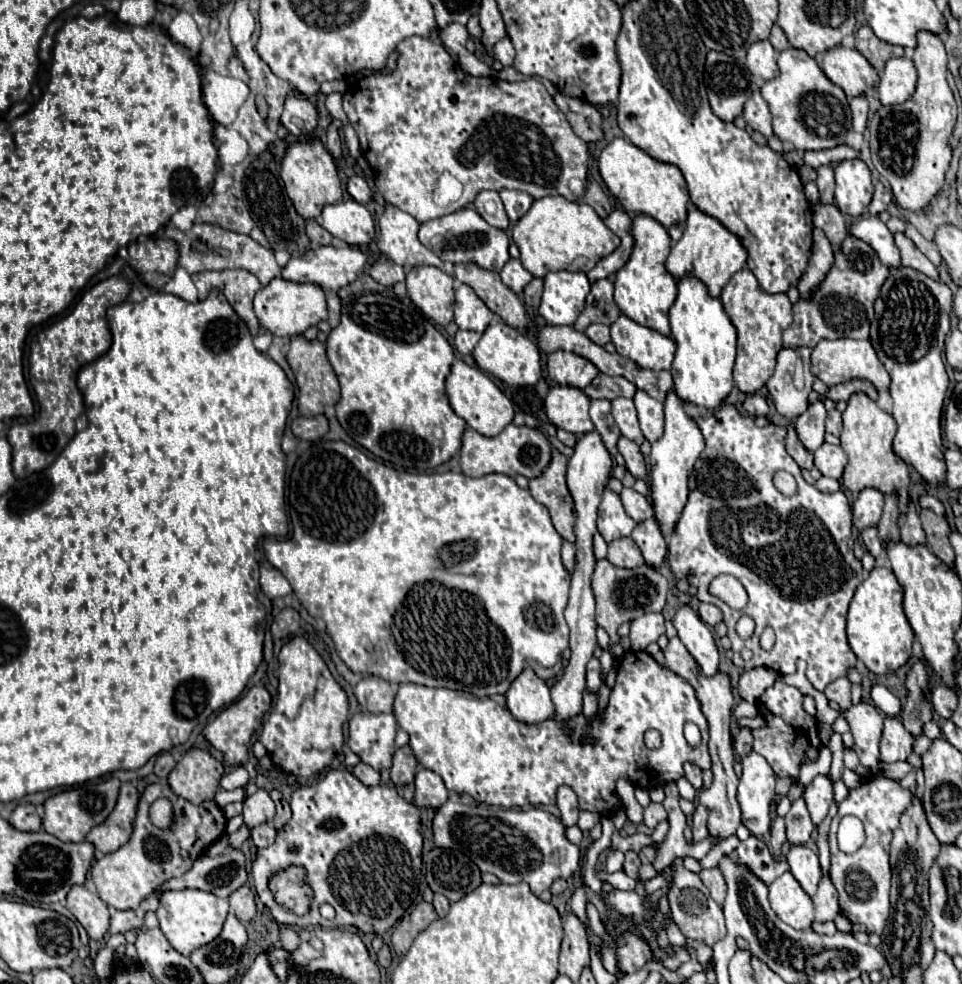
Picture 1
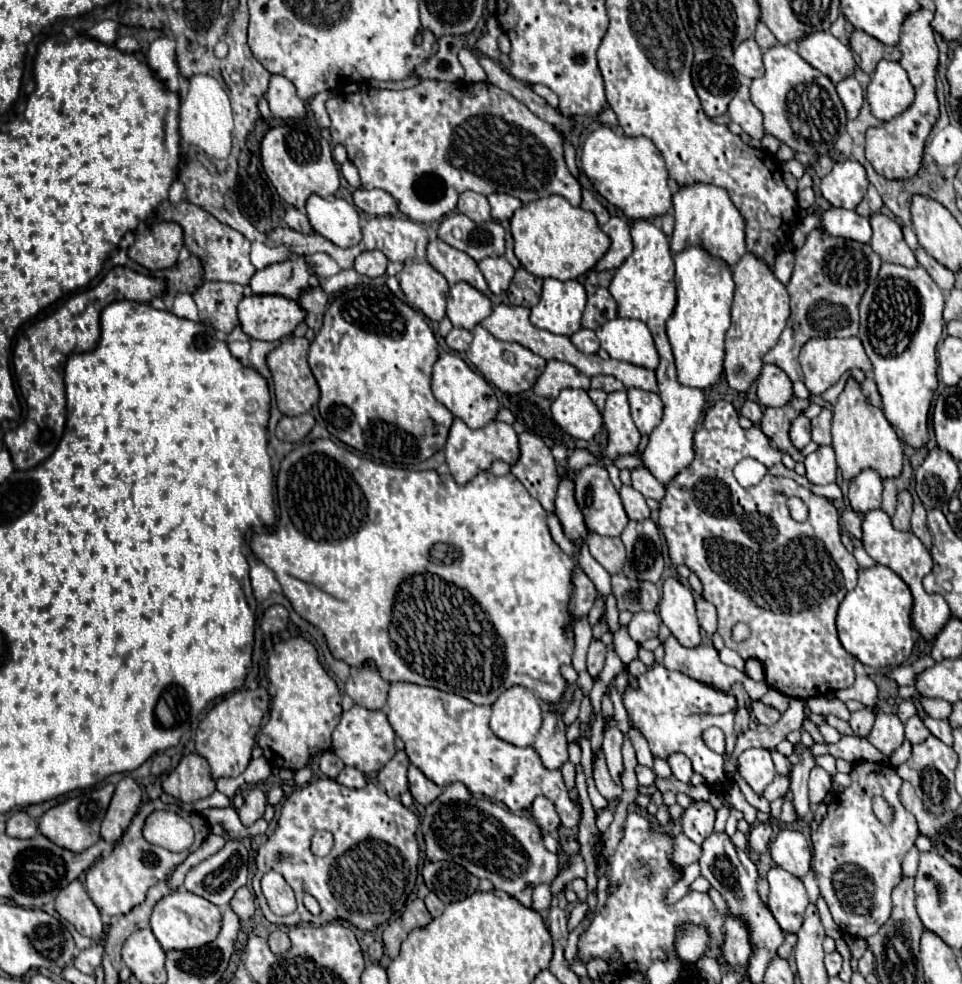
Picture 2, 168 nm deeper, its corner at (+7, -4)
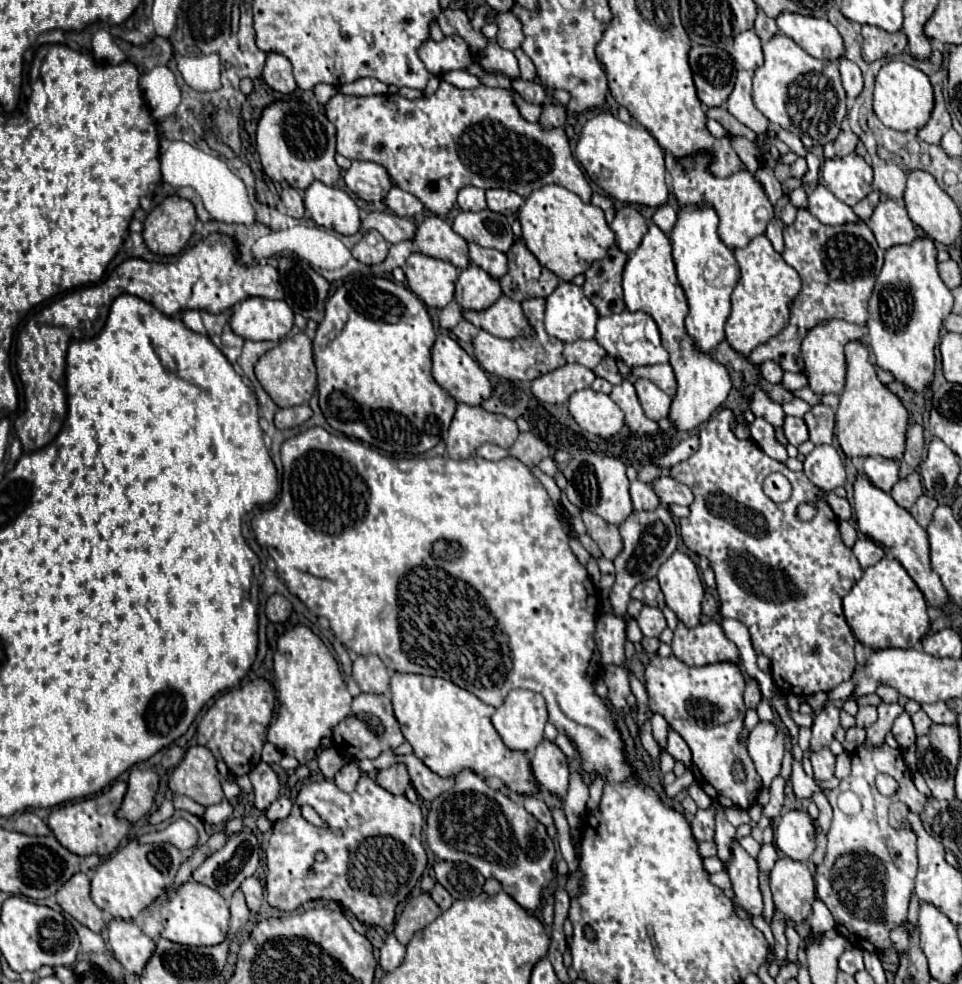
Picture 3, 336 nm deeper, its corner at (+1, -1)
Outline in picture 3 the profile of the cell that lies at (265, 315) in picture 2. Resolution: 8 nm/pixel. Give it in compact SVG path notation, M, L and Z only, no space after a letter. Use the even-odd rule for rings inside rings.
M246 298L234 308L230 326L246 340L274 340L284 338L294 326L294 312L284 300Z

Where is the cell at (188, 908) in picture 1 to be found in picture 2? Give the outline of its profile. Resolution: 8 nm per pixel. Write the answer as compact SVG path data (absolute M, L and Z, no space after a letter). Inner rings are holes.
M178 889L156 903L150 915L150 925L162 949L172 951L172 949L194 949L214 941L220 933L220 919L222 919L220 909L214 903L186 889Z

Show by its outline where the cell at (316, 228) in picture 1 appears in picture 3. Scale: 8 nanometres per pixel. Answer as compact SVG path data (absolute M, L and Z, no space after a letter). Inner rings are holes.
M294 188L282 190L282 204L286 206L286 214L292 218L304 218L304 200Z

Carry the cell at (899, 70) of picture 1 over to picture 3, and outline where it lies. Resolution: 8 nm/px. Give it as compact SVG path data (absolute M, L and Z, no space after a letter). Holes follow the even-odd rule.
M890 60L882 66L882 70L876 76L876 90L874 90L874 114L880 118L880 122L894 130L918 130L922 128L932 112L934 106L934 94L932 84L928 76L902 62L902 60Z

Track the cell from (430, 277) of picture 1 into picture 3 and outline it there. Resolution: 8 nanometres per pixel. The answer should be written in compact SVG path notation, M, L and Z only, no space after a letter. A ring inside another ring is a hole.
M412 254L404 268L410 290L430 308L442 310L454 300L454 282L458 270L444 260L424 254Z

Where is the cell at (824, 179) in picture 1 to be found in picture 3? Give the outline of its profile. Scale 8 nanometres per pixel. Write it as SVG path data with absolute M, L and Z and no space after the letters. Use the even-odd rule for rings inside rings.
M840 132L840 136L834 142L824 146L824 158L826 160L838 160L838 158L850 154L856 148L856 142L858 142L856 134L852 134L852 132Z

